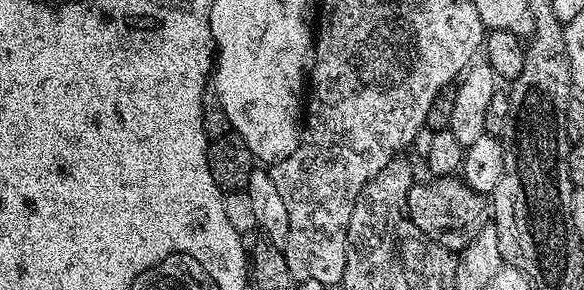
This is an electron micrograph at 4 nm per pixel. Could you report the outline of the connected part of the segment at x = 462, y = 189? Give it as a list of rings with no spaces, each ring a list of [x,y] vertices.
[[[455,176],[427,178],[424,184],[412,183],[407,195],[407,217],[414,222],[417,230],[421,230],[421,234],[425,234],[441,247],[448,248],[450,252],[458,254],[465,246],[469,246],[473,234],[477,234],[477,230],[481,230],[489,223],[489,204],[484,193],[475,192],[468,184],[463,183],[462,179]]]

